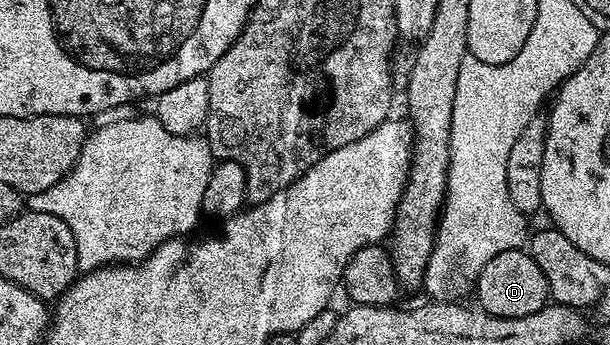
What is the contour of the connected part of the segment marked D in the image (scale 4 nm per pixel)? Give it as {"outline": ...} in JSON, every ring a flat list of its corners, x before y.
{"outline":[[510,249,498,253,498,257,490,257,476,278,475,295,475,302,487,315,515,319,530,317,530,313,538,313,538,309,548,306,550,302,546,276,534,257,524,249]]}

